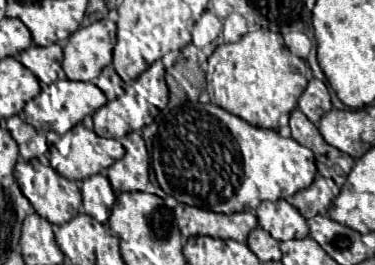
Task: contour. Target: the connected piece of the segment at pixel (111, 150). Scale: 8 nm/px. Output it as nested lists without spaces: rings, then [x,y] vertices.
[[[75,125],[53,145],[49,161],[51,161],[51,167],[57,169],[63,177],[67,177],[71,181],[81,181],[81,179],[87,179],[87,177],[97,175],[103,169],[111,167],[123,155],[125,155],[125,149],[117,139],[99,137],[91,129],[85,129],[83,125]]]

